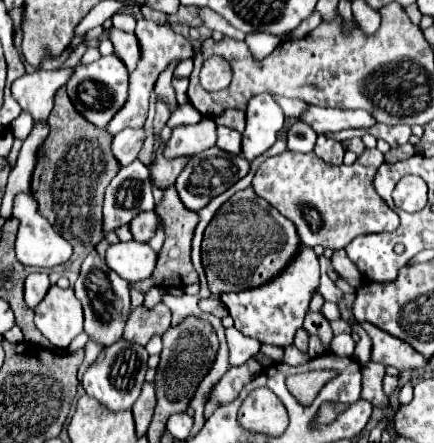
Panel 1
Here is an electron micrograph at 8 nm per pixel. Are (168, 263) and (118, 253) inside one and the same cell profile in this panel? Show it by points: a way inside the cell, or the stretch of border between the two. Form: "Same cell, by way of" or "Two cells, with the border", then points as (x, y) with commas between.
Two cells, with the border (133, 286), (136, 283), (139, 283), (140, 281), (146, 280), (147, 278), (151, 277), (151, 274), (155, 271), (155, 266), (158, 262), (158, 253)

